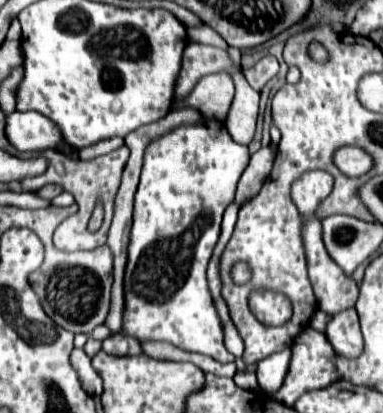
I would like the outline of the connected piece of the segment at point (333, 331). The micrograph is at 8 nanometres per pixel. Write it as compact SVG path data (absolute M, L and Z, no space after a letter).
M353 307L333 315L331 321L327 323L325 335L327 335L329 343L333 345L335 353L339 353L339 355L357 357L363 351L359 317L357 317L357 311Z

